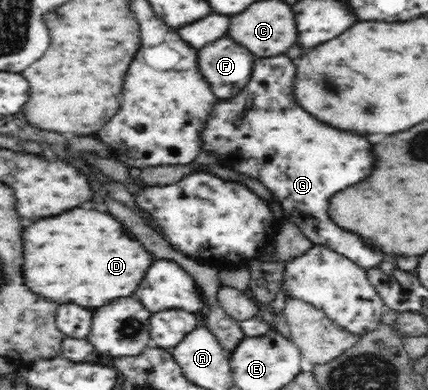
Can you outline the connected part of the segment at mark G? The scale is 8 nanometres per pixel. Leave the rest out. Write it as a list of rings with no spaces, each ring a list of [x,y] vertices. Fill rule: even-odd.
[[[285,56],[257,58],[253,64],[250,80],[245,86],[237,94],[221,99],[211,106],[211,112],[207,114],[207,118],[203,120],[197,132],[200,143],[199,153],[205,151],[215,156],[217,163],[221,163],[227,170],[247,178],[255,178],[259,184],[263,184],[271,192],[271,198],[281,204],[282,221],[293,223],[312,245],[324,246],[338,252],[363,270],[375,268],[387,257],[369,250],[357,236],[345,233],[327,215],[327,200],[335,192],[357,184],[361,178],[365,178],[365,174],[369,174],[373,164],[373,158],[369,154],[369,142],[355,134],[337,132],[321,122],[315,122],[315,118],[305,114],[299,105],[293,102],[293,94],[291,94],[293,74],[295,74],[295,66]]]

